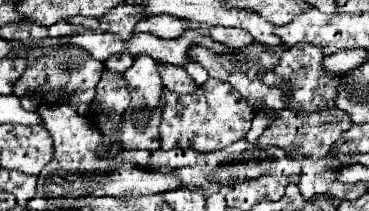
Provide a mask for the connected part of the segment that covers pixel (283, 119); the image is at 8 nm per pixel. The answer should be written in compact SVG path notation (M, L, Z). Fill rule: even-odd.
M284 109L284 111L276 111L276 119L262 133L260 145L280 147L288 151L288 155L292 157L312 155L312 159L320 159L320 155L328 155L328 151L332 151L332 143L336 143L336 139L340 139L342 133L348 131L348 127L350 127L348 115L344 115L344 111L338 111L338 109L324 109L312 115L304 115L304 111Z

